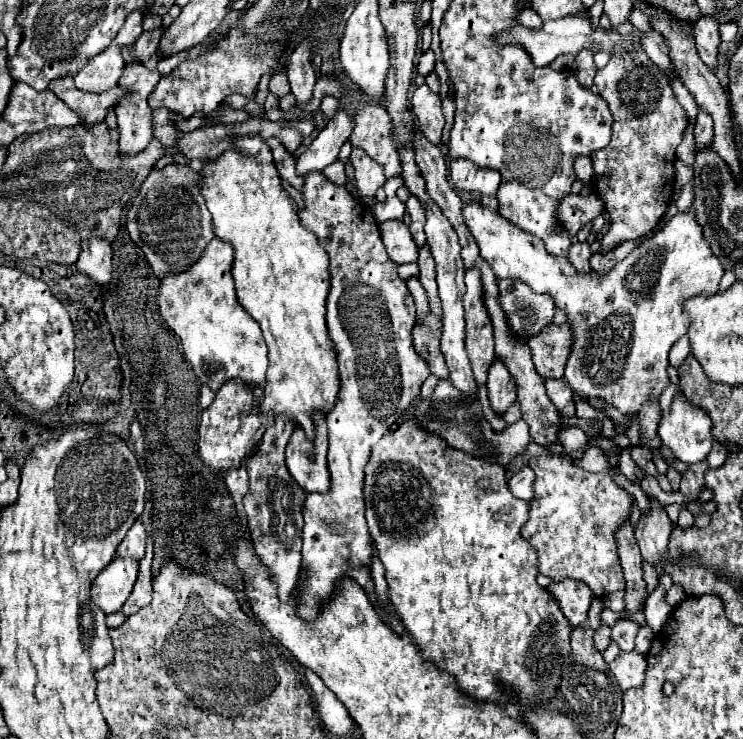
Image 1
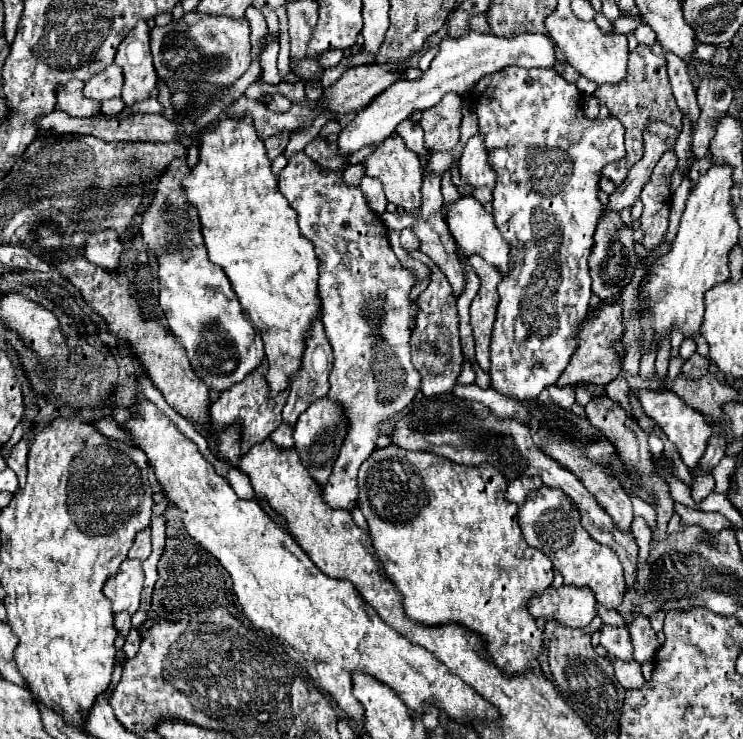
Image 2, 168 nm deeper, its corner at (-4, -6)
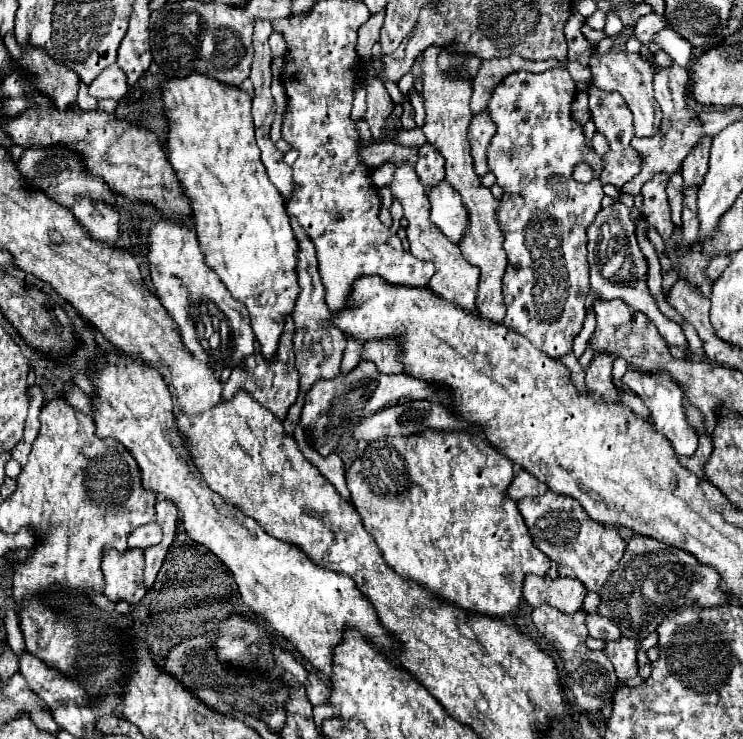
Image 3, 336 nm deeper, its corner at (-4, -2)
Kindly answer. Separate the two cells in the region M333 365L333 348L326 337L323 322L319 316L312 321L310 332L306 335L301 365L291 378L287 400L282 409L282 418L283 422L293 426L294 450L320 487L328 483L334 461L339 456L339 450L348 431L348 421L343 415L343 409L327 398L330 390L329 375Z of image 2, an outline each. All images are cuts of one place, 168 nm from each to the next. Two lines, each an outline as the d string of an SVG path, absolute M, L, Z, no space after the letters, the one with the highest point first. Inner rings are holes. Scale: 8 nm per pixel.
M321 317L312 321L311 329L305 340L305 350L302 353L301 365L291 378L288 387L287 400L282 409L283 422L295 426L300 414L308 409L310 404L319 398L327 396L330 390L329 375L334 365L333 348L326 337Z
M327 396L319 398L312 402L303 414L300 414L293 430L294 450L298 453L302 464L308 469L310 476L314 478L315 483L324 487L328 483L334 461L339 456L339 450L342 448L343 439L346 438L348 431L348 421L343 415L343 409Z

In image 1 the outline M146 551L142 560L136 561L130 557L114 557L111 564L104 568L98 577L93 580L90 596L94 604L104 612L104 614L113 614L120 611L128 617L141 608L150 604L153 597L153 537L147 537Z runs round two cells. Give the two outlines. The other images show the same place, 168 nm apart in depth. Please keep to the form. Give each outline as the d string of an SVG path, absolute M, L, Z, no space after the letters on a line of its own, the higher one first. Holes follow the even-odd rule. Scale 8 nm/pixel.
M152 536L147 537L145 548L145 554L142 557L142 560L139 560L139 574L136 583L134 583L134 589L120 610L126 617L135 614L135 612L138 612L141 608L146 607L147 604L150 604L153 597L152 583L154 575L151 565L153 563L154 546Z
M114 557L93 580L90 596L104 612L113 614L122 609L134 589L139 574L139 561L130 557Z

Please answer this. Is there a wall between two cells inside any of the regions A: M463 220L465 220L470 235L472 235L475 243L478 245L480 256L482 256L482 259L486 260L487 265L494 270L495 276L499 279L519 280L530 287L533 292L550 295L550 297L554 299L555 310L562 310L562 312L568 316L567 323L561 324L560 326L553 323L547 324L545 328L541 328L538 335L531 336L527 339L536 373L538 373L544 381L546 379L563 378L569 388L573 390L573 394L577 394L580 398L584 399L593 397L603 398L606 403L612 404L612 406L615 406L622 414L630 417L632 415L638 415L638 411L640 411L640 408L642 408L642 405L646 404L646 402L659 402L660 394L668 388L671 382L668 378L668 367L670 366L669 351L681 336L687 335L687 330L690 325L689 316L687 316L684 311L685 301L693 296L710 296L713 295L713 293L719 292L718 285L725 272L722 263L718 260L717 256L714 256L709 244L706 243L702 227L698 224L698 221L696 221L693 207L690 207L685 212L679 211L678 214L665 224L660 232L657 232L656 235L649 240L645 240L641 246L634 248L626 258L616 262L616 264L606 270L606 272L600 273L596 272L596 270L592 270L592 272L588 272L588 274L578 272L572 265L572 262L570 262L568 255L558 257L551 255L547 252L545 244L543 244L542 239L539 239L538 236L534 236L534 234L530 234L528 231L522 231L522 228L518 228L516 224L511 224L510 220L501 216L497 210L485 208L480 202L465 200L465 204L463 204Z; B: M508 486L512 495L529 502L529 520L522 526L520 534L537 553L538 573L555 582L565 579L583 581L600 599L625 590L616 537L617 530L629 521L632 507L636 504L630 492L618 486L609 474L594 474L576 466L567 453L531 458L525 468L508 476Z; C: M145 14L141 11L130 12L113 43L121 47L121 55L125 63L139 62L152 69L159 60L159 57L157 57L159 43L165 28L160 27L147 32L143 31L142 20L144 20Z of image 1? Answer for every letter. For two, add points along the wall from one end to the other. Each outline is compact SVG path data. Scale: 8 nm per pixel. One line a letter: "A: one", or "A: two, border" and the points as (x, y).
A: two, border (566, 323), (572, 332), (572, 342), (565, 361), (563, 377)
B: two, border (527, 466), (534, 473), (534, 494), (529, 502)
C: two, border (143, 31), (131, 46), (121, 47)

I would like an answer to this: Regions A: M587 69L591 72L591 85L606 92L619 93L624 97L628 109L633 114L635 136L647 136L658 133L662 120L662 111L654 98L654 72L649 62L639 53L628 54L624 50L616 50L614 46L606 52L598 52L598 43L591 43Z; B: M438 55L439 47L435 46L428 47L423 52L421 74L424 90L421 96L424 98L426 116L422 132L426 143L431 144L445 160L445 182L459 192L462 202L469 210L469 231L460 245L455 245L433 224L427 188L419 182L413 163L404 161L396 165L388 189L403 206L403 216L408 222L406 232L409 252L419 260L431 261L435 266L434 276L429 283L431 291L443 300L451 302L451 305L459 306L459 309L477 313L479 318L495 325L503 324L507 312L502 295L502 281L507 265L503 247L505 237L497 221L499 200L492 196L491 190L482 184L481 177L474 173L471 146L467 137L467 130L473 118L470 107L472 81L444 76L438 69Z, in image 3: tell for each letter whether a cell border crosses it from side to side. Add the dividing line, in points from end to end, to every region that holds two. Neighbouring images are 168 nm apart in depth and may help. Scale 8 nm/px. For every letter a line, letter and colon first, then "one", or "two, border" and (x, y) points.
A: one
B: two, border (459, 245), (461, 254), (479, 270), (474, 303), (475, 312)

